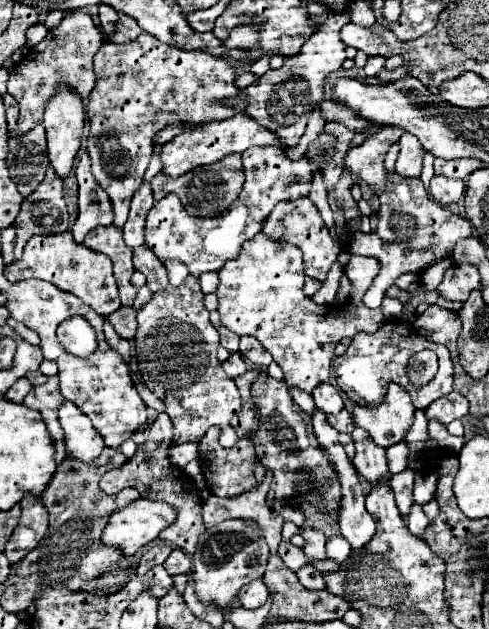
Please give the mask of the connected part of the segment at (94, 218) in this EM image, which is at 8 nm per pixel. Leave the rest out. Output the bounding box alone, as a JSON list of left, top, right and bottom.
[72,153,114,243]

